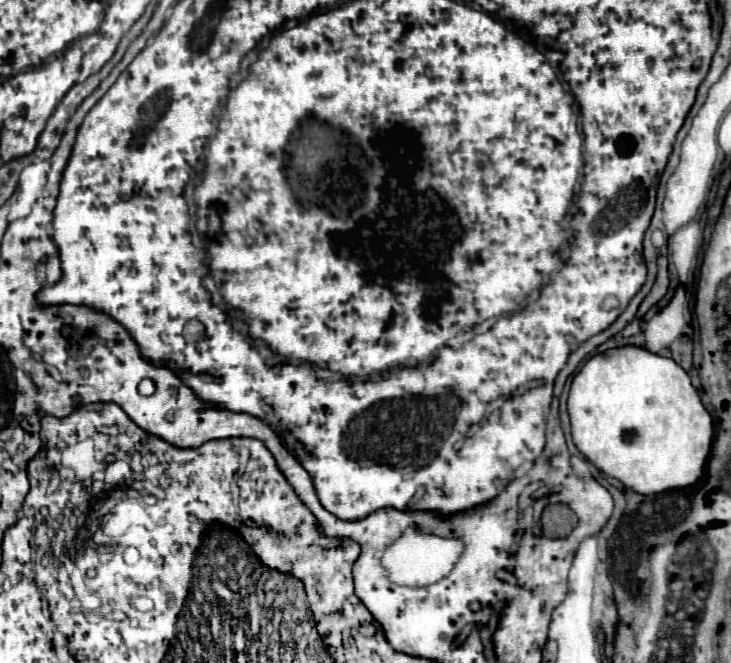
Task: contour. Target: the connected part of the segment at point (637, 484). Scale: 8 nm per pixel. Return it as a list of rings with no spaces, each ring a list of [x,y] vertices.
[[[619,347],[603,357],[591,357],[573,377],[569,389],[571,435],[577,449],[603,473],[619,479],[625,487],[653,495],[667,489],[693,485],[705,469],[713,441],[713,419],[693,389],[689,375],[673,361],[641,347]]]

